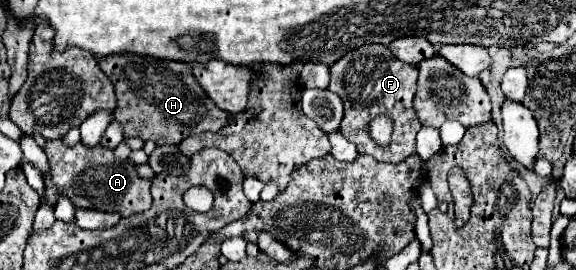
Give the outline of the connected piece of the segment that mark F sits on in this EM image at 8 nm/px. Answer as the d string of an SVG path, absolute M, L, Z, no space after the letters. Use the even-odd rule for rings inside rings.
M364 45L356 51L346 53L340 61L336 61L330 67L330 87L328 87L334 93L338 93L344 101L344 121L340 133L348 141L356 143L360 153L372 155L376 161L400 163L410 155L414 155L416 133L422 129L422 123L416 117L416 111L412 107L416 95L416 81L418 81L418 69L414 65L402 63L396 57L392 57L386 45ZM378 115L390 117L394 123L392 139L386 147L378 145L370 137L368 125Z

